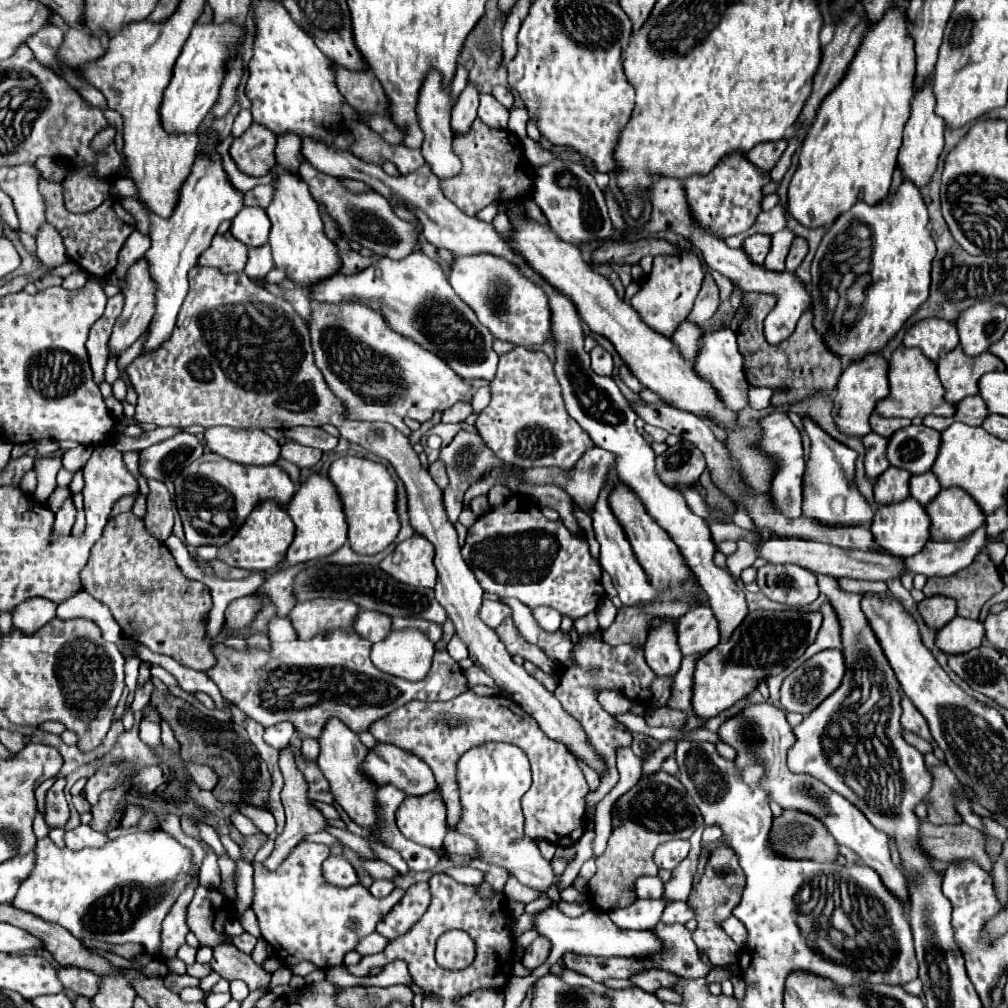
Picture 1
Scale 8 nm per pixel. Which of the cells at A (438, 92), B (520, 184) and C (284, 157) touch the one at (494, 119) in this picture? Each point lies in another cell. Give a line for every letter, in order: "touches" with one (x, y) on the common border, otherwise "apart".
A: apart
B: touches (490, 125)
C: apart

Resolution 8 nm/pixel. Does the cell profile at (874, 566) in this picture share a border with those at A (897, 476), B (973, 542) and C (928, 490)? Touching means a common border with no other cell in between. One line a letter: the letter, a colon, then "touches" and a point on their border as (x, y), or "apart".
A: apart
B: touches (902, 566)
C: apart

